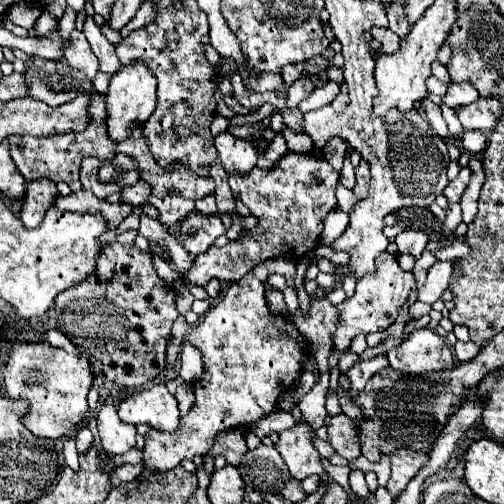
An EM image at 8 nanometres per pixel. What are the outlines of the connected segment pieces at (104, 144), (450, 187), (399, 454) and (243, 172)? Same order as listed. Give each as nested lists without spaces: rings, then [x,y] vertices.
[[[93,94],[93,120],[89,122],[89,128],[85,132],[73,132],[65,136],[47,136],[47,138],[35,138],[35,136],[9,136],[9,148],[11,148],[11,158],[21,170],[23,178],[27,182],[39,180],[39,178],[49,178],[53,182],[65,182],[73,192],[81,190],[79,182],[79,168],[81,160],[85,156],[93,158],[109,158],[113,160],[115,146],[109,136],[105,136],[105,96],[103,94]]]
[[[467,166],[461,168],[459,176],[457,176],[455,180],[451,180],[451,182],[447,184],[447,188],[443,190],[443,196],[447,198],[447,202],[459,202],[459,200],[461,200],[463,190],[465,190],[467,184],[469,184],[469,178],[471,178],[471,170],[469,170]]]
[[[399,448],[389,458],[391,458],[391,478],[387,490],[393,498],[397,498],[407,488],[407,484],[417,476],[419,468],[425,466],[427,454]]]
[[[223,132],[215,138],[215,148],[217,154],[227,170],[227,174],[237,174],[237,176],[247,176],[251,168],[257,164],[257,152],[251,144],[251,140],[235,138],[229,132]]]

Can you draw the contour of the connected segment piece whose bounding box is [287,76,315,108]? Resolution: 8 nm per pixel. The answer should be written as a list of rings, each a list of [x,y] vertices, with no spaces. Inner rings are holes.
[[[299,78],[299,80],[295,80],[293,82],[293,86],[289,88],[289,92],[287,92],[287,104],[293,108],[293,106],[297,106],[303,98],[307,98],[311,92],[313,92],[313,84],[311,84],[311,80],[309,78]]]

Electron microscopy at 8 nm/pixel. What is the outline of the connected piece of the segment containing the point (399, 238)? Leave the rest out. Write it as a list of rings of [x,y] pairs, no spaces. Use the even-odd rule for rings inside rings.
[[[403,230],[401,234],[395,236],[395,244],[399,246],[399,252],[411,254],[415,258],[421,256],[427,242],[429,242],[429,238],[423,232],[417,232],[417,230]]]

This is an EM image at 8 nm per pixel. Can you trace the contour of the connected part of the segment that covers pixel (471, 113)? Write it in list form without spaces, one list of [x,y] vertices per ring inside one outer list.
[[[479,98],[473,104],[461,106],[457,110],[457,118],[463,124],[463,130],[493,130],[497,126],[497,118],[503,112],[501,104],[495,98]]]

